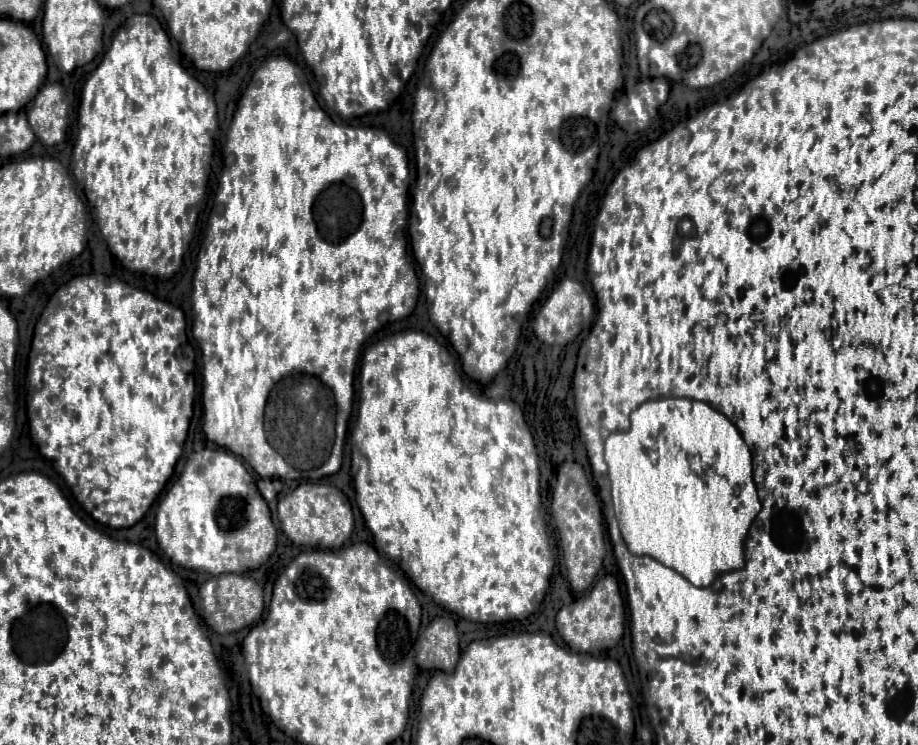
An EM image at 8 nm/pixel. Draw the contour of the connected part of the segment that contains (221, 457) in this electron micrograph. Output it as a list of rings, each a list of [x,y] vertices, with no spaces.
[[[205,447],[188,458],[182,476],[158,504],[156,538],[158,546],[172,560],[172,564],[190,570],[204,570],[208,574],[244,574],[248,570],[256,570],[276,550],[276,528],[272,524],[266,500],[260,496],[242,460],[224,448]]]

